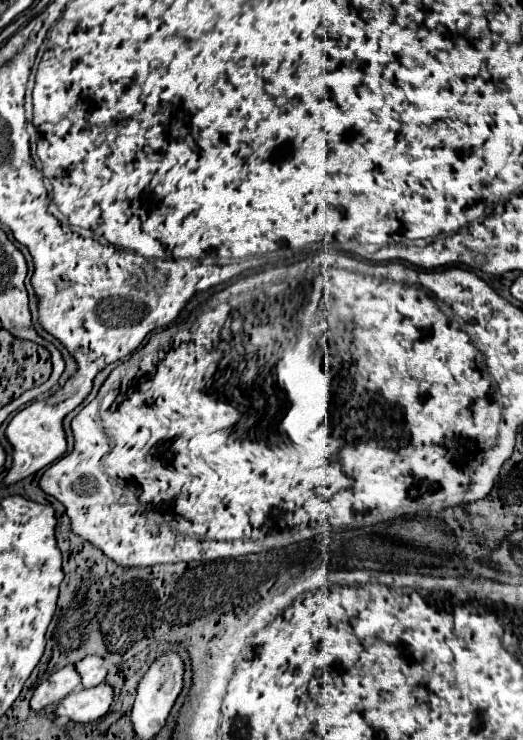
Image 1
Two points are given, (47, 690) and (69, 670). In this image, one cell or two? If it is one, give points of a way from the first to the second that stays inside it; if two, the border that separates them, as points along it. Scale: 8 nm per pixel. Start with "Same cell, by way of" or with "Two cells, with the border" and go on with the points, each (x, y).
Same cell, by way of (61, 685)

